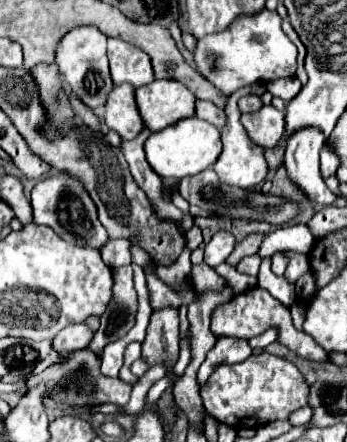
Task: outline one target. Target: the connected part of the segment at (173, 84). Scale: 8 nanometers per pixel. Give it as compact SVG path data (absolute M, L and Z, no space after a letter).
M155 80L137 88L137 106L145 126L159 132L195 114L197 96L177 80Z

